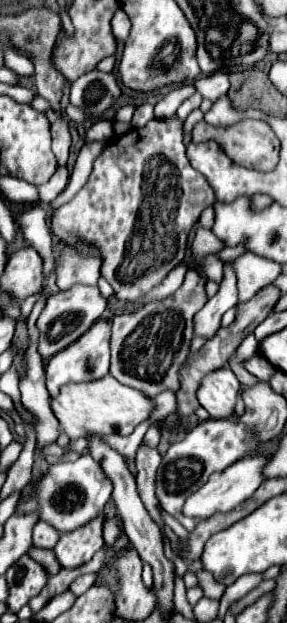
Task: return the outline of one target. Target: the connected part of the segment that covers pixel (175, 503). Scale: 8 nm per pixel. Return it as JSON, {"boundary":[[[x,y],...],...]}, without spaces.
{"boundary":[[[206,419],[196,429],[192,429],[182,441],[170,445],[162,459],[162,467],[158,469],[156,479],[156,495],[160,499],[162,509],[172,515],[180,525],[186,527],[186,531],[194,531],[194,525],[198,525],[198,519],[190,519],[182,515],[184,501],[202,487],[208,477],[216,471],[224,471],[244,455],[256,451],[260,443],[254,439],[250,431],[246,431],[244,425],[230,419]]]}

